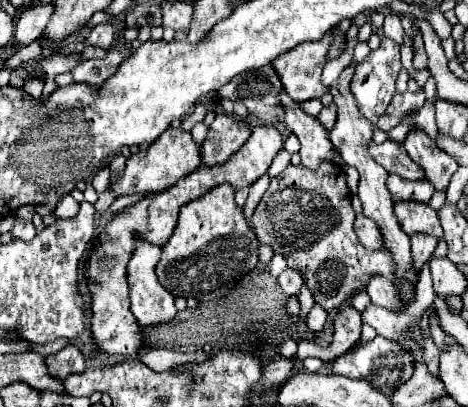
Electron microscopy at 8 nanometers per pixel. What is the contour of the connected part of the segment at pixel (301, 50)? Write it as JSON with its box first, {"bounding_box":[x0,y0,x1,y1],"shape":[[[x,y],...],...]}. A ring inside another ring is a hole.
{"bounding_box":[272,30,334,102],"shape":[[[334,30],[326,32],[322,40],[304,42],[272,60],[280,82],[288,96],[296,102],[322,98],[330,86],[322,84],[322,68],[328,62],[328,52],[334,42]]]}

